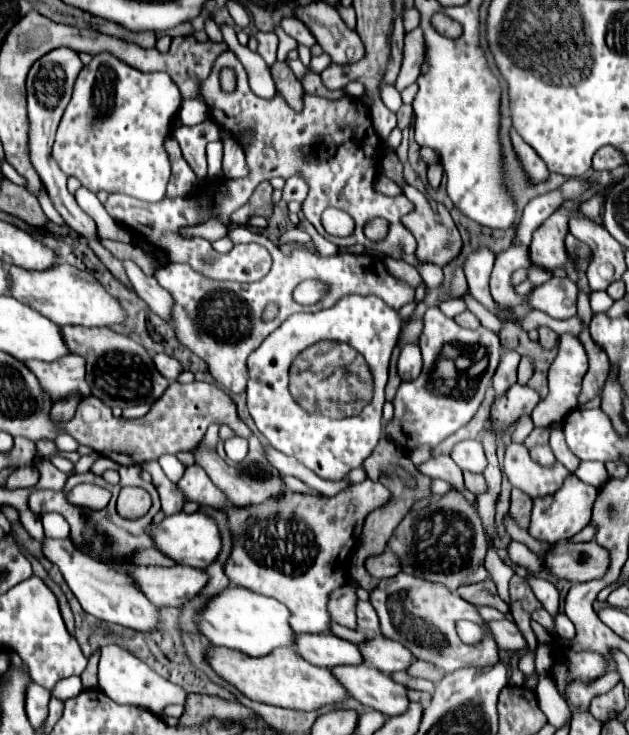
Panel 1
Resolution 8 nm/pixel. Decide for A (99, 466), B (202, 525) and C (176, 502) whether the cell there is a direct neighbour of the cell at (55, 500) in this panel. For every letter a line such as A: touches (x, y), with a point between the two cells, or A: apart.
A: touches (94, 474)
B: touches (151, 534)
C: touches (157, 493)

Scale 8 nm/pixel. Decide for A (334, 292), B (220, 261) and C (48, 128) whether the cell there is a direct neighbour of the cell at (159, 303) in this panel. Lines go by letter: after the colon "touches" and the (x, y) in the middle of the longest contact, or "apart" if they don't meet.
A: touches (169, 295)
B: apart
C: touches (125, 273)

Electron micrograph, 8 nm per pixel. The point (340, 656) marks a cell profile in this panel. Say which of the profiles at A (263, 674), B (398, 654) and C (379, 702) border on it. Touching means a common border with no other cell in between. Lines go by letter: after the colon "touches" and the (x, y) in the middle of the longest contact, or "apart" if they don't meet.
A: touches (309, 661)
B: touches (362, 653)
C: touches (347, 665)

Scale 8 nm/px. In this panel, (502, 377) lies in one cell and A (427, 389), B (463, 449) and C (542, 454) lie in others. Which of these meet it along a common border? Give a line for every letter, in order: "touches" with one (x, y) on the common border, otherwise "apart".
A: touches (497, 367)
B: apart
C: apart

